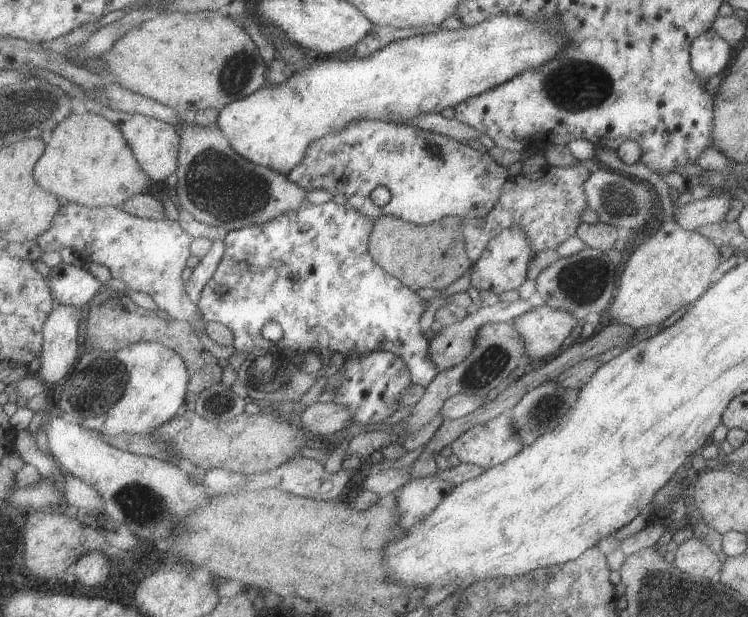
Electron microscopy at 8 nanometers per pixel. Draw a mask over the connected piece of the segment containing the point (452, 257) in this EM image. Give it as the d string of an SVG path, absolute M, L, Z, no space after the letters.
M383 215L374 221L369 246L371 256L389 273L409 285L409 288L433 288L437 292L445 292L445 288L471 270L461 217L447 216L425 226L393 215Z

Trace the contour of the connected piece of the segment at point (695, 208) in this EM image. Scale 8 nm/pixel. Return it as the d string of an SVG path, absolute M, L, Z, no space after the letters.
M711 194L699 200L691 200L673 209L673 222L683 230L690 231L695 231L701 225L717 224L725 218L731 199L727 194Z

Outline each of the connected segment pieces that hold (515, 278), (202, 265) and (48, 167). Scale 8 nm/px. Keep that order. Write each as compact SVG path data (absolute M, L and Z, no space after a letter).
M513 226L501 232L497 238L489 242L481 258L475 263L472 286L483 292L488 290L495 295L504 295L506 292L517 290L523 286L527 280L527 270L529 261L535 255L535 250L531 248L531 242L527 234L521 230L521 226Z
M220 238L213 241L211 252L200 259L199 264L194 268L191 277L186 281L185 290L189 293L189 298L199 304L201 297L203 296L203 290L210 285L213 280L221 259L226 253L226 242Z
M89 111L87 114L73 113L69 120L57 124L46 148L45 156L37 162L37 168L35 168L37 184L41 184L43 190L55 194L63 205L68 203L81 204L81 206L89 206L89 208L119 207L137 194L151 191L157 185L139 164L136 153L129 146L121 128L105 116L99 116L99 114Z

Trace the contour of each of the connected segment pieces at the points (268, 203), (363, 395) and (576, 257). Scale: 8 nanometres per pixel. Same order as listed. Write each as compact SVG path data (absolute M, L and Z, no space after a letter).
M194 122L176 125L181 135L179 181L174 190L181 208L205 226L215 226L224 234L265 224L287 212L301 210L307 201L306 188L295 184L288 175L255 164L239 154L225 133Z
M373 351L367 356L345 362L341 372L341 386L336 389L334 401L353 412L355 423L363 426L381 424L399 410L399 396L413 384L409 364L395 352Z
M585 246L575 254L561 257L541 270L535 287L547 305L569 310L575 318L585 320L589 314L601 314L608 306L618 289L617 273L615 265L605 254Z

